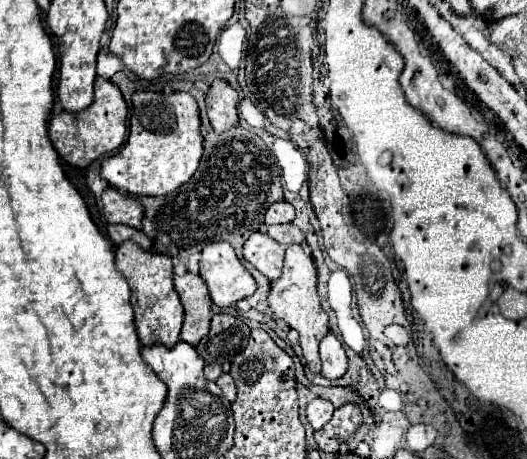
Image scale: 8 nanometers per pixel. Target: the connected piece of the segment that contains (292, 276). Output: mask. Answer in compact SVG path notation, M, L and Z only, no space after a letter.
M288 245L286 257L284 257L284 269L282 275L270 285L268 293L268 307L276 317L286 321L292 329L300 335L300 347L304 351L304 359L310 365L312 371L320 373L320 355L318 355L318 343L320 339L330 331L328 329L328 315L320 307L320 299L316 293L316 267L312 257L302 245Z

